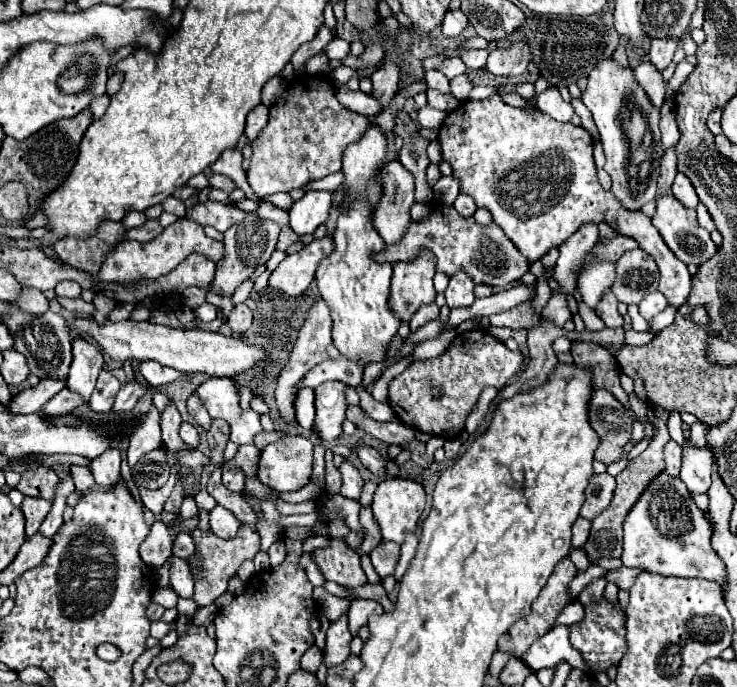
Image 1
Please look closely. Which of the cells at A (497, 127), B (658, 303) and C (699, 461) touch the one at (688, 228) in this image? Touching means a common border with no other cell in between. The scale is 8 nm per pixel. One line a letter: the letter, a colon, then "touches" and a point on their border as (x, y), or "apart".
A: touches (666, 244)
B: apart
C: apart

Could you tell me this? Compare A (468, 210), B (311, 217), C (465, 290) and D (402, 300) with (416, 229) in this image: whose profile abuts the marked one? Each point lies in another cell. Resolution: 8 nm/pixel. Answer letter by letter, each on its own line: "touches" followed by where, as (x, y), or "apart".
A: touches (459, 213)
B: apart
C: touches (466, 273)
D: touches (417, 255)

